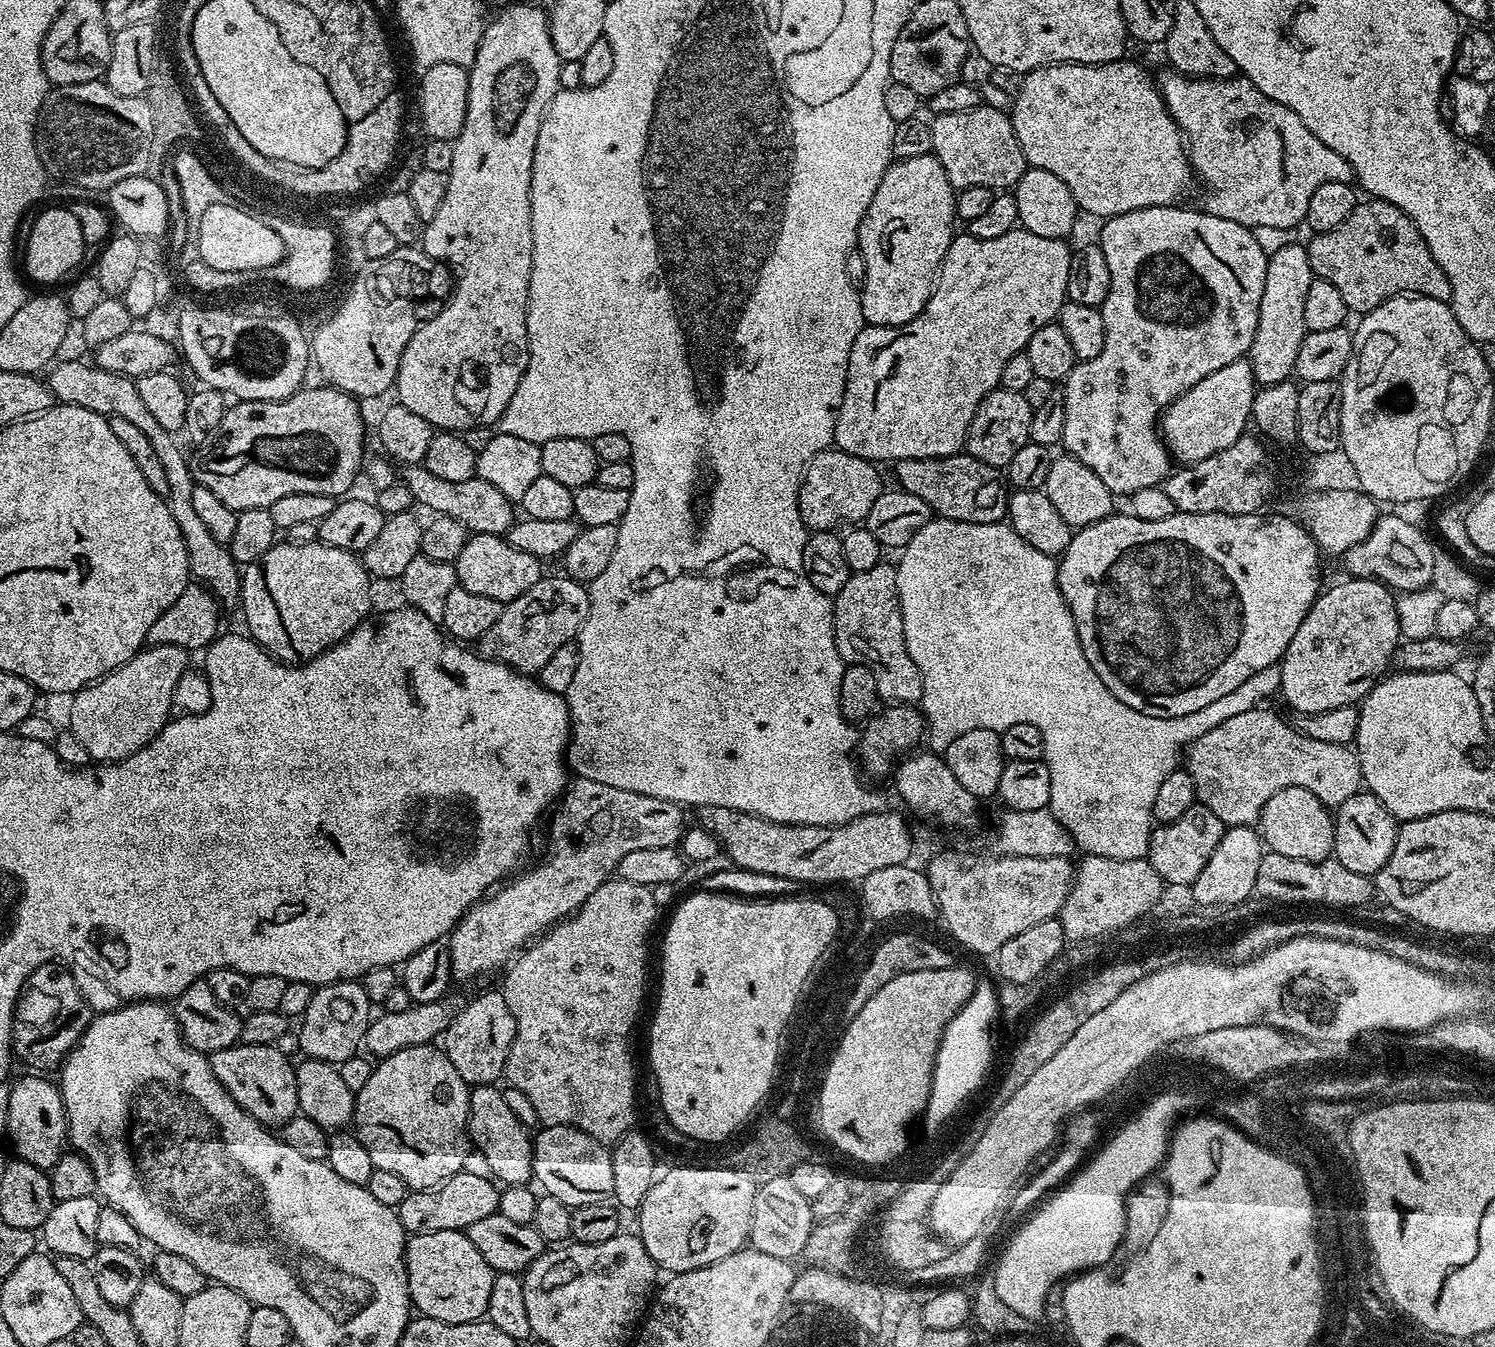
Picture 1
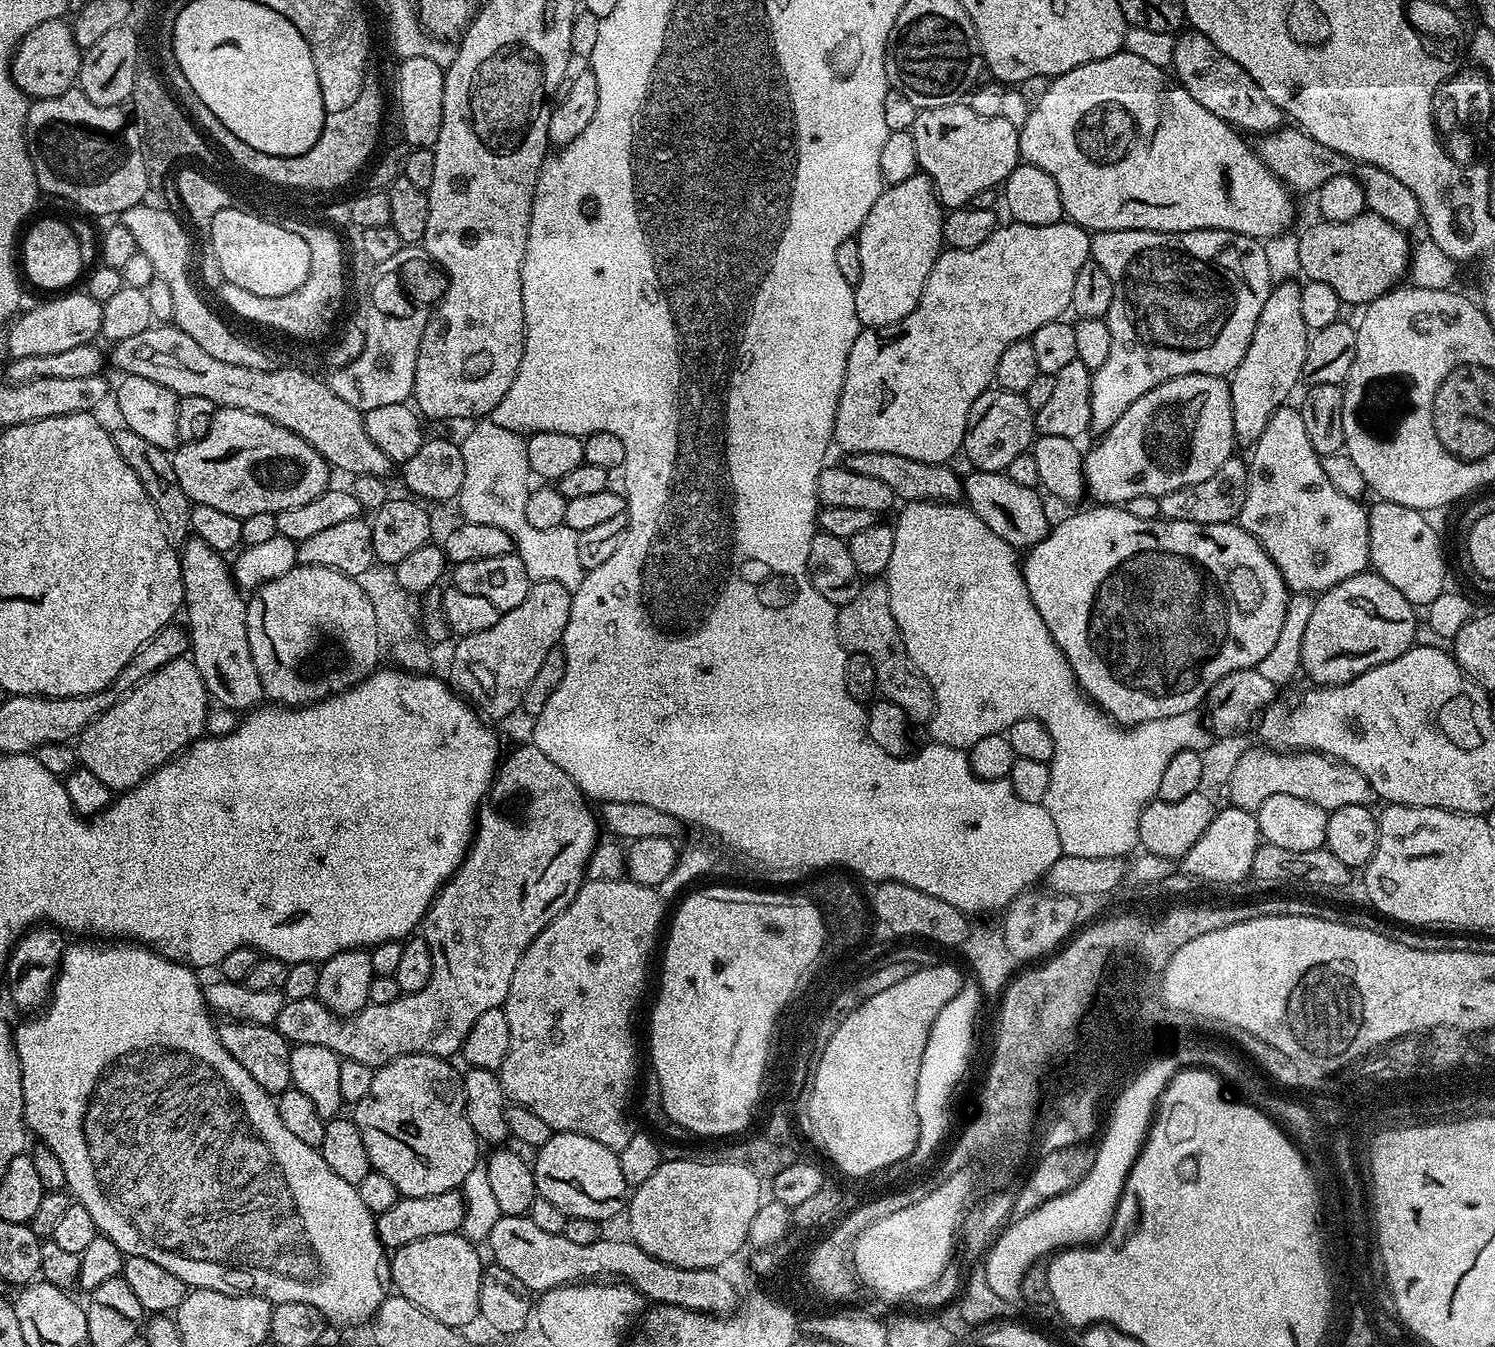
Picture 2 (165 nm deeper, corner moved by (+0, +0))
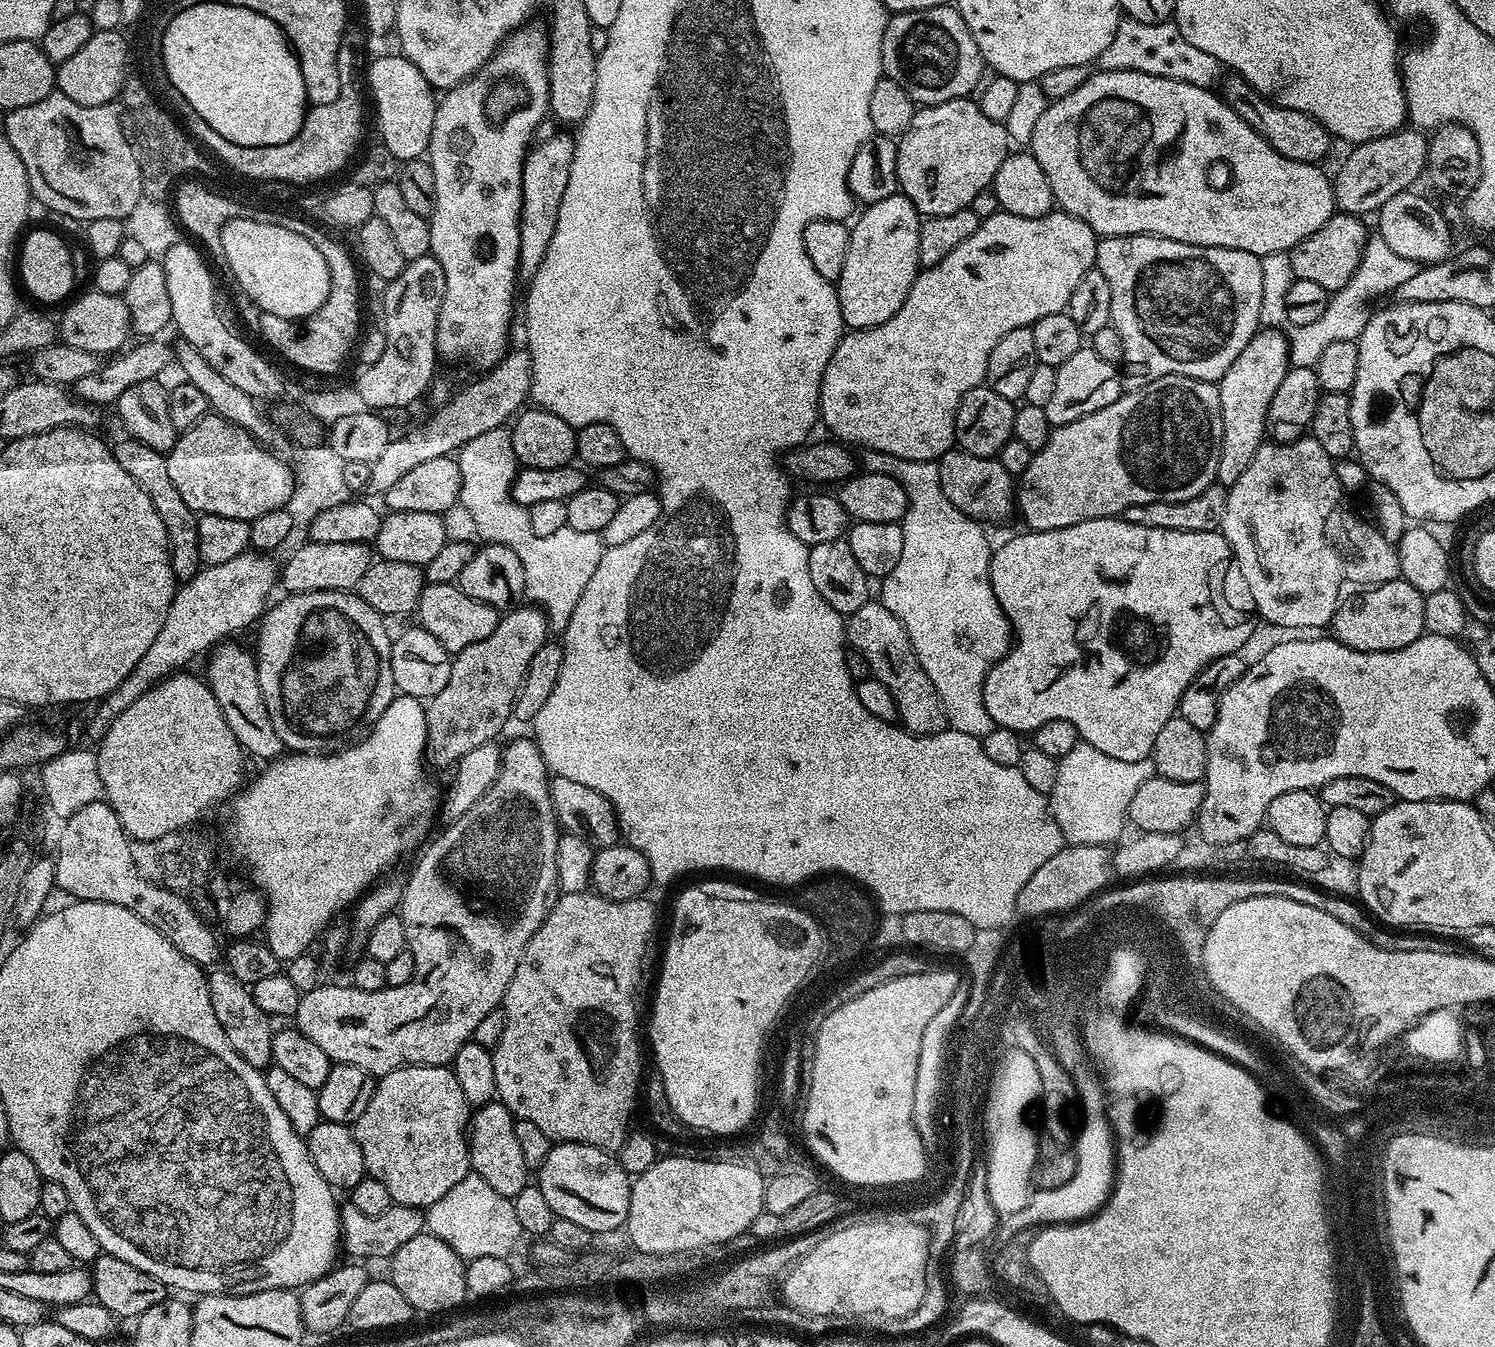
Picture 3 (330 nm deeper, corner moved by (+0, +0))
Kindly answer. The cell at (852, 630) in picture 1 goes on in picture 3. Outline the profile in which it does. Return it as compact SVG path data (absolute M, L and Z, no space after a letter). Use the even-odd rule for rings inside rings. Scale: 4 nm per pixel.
M869 602L858 606L858 610L847 617L846 640L855 651L864 655L869 673L876 676L886 690L890 690L899 723L907 732L916 736L933 736L949 727L948 716L944 713L938 690L934 690L934 682L926 678L926 670L922 670L918 662L902 622L898 622L884 604Z

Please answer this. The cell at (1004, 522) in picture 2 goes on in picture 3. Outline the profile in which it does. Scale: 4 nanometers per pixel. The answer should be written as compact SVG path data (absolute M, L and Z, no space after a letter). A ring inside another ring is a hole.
M953 450L941 456L938 463L942 490L946 498L950 498L950 502L954 502L958 510L962 510L962 514L981 522L1004 520L1011 512L1013 515L1014 477L1002 470L999 459Z

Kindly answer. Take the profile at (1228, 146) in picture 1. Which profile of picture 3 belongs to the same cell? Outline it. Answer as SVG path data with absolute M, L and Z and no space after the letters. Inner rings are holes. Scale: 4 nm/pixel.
M1416 190L1394 194L1394 198L1389 198L1386 206L1380 208L1378 219L1378 235L1386 242L1386 246L1390 246L1390 250L1394 250L1394 254L1401 258L1410 258L1410 262L1417 266L1447 260L1453 251L1452 232L1448 229L1447 218L1426 197L1419 196Z

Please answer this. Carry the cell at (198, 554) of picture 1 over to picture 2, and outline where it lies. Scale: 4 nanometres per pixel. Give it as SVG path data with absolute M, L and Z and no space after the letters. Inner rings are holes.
M189 535L178 555L184 583L184 608L188 612L190 659L195 662L198 674L202 674L209 697L215 703L217 700L224 708L247 713L257 707L265 695L250 654L250 634L246 634L248 600L245 593L238 587L229 561L206 546L202 538Z

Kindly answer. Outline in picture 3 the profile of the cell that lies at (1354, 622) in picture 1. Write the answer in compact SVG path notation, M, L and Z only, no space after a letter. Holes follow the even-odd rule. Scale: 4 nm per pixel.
M1403 578L1365 587L1357 596L1341 603L1332 616L1331 635L1346 646L1359 652L1390 654L1402 646L1410 646L1424 631L1424 598L1410 582Z

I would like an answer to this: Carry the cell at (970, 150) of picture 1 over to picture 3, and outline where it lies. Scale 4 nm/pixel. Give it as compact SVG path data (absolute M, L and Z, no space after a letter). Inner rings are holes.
M965 98L917 107L910 118L910 126L906 126L904 133L896 140L896 153L896 182L899 191L910 198L910 202L914 202L921 217L927 218L971 208L979 193L991 189L994 174L998 174L998 166L1002 166L1002 162L1010 154L1010 141L1008 131L1001 121L986 118L975 99Z

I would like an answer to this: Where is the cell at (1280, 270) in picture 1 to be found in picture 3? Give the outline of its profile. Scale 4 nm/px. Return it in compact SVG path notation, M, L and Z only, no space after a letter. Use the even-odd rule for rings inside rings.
M1261 327L1246 342L1246 350L1230 362L1230 370L1218 382L1222 406L1222 450L1218 458L1216 480L1230 486L1246 474L1246 466L1254 462L1260 445L1265 443L1268 431L1268 411L1274 394L1290 369L1288 362L1288 338L1283 331Z

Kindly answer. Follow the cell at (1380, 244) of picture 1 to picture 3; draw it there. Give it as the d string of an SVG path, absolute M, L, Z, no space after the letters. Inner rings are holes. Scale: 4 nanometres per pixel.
M1337 214L1329 218L1322 230L1314 230L1310 238L1298 242L1298 246L1294 246L1288 253L1295 279L1314 282L1325 288L1329 294L1346 286L1346 282L1354 278L1354 270L1358 270L1358 264L1362 262L1366 239L1364 223L1361 217Z

